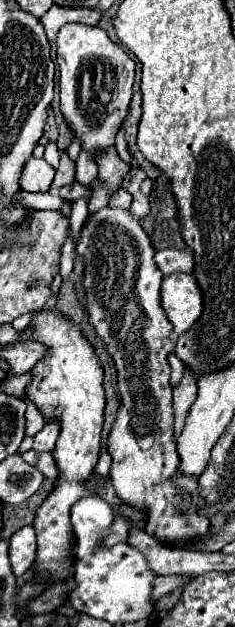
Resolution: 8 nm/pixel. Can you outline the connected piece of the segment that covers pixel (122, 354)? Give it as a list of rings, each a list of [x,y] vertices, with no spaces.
[[[105,206],[101,208],[101,212],[85,220],[81,236],[77,240],[77,254],[85,264],[83,288],[87,294],[89,324],[105,342],[107,352],[111,354],[117,368],[117,392],[121,398],[121,406],[107,438],[107,452],[113,458],[109,474],[111,484],[125,504],[145,510],[147,534],[167,544],[177,544],[177,540],[197,540],[197,536],[205,536],[205,532],[209,530],[209,520],[199,512],[181,510],[179,504],[181,498],[197,498],[197,478],[179,476],[173,480],[173,474],[177,474],[179,456],[177,444],[173,440],[173,388],[169,384],[171,366],[167,356],[173,352],[179,334],[173,334],[173,324],[161,308],[163,274],[153,260],[155,248],[151,244],[151,238],[129,210]]]

